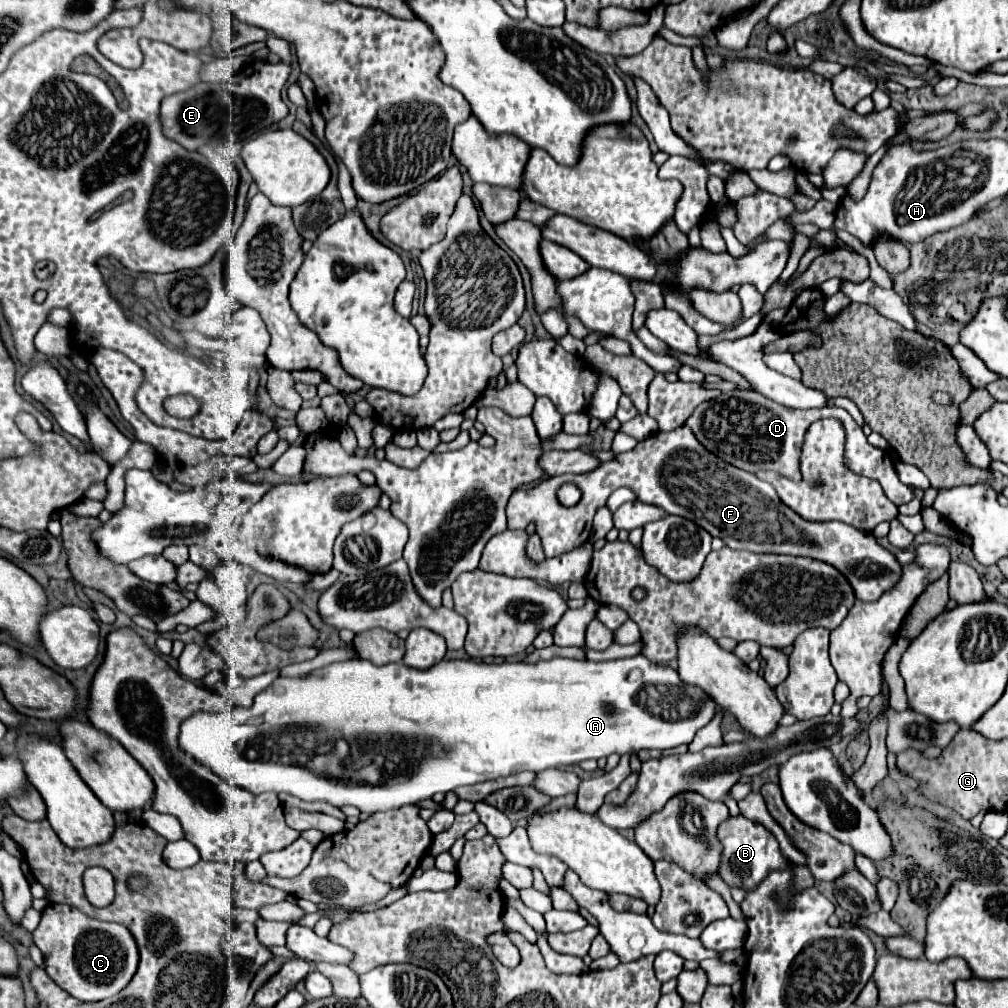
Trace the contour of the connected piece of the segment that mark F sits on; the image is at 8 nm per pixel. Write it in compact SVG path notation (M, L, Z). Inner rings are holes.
M686 425L670 433L658 431L646 441L640 441L632 451L614 455L612 461L600 463L590 473L546 477L530 489L514 491L506 509L508 529L524 529L532 523L542 539L544 555L562 555L588 541L596 511L604 507L608 497L620 487L634 491L636 499L642 503L652 503L670 515L692 519L712 537L722 539L730 549L800 555L830 563L846 575L854 587L856 599L866 603L872 603L882 593L894 589L902 577L898 559L884 549L872 533L862 533L842 521L804 521L778 499L770 483L764 483L756 475L732 467L706 451ZM564 483L574 483L582 491L582 499L574 507L564 507L556 497Z

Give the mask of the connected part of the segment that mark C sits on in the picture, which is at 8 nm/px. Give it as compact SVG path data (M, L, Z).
M50 903L42 911L34 943L46 959L46 973L78 1001L102 1001L122 991L138 967L138 947L130 931L120 923L104 923L86 917L74 907Z

